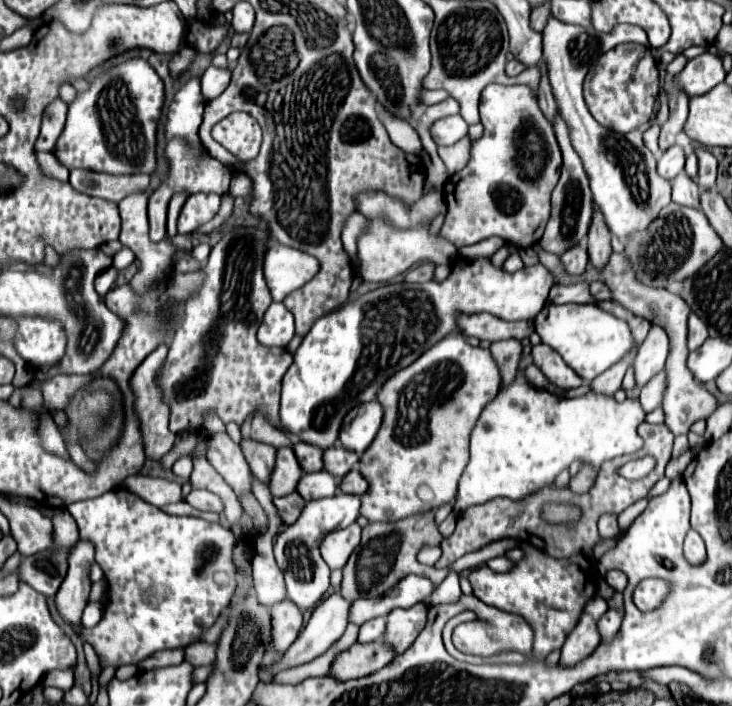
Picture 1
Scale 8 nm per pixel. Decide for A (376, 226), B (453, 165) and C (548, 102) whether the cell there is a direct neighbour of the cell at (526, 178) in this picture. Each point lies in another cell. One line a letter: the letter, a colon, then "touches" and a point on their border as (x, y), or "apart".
A: touches (448, 241)
B: touches (467, 161)
C: touches (541, 110)

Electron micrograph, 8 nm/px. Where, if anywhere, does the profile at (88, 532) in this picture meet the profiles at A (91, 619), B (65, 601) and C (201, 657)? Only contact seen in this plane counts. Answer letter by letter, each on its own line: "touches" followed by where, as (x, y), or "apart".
A: touches (100, 620)
B: touches (92, 545)
C: touches (191, 642)

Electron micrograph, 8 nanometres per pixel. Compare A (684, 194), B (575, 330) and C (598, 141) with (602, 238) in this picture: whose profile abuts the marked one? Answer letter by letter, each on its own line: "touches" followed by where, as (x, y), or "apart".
A: apart
B: apart
C: touches (604, 218)

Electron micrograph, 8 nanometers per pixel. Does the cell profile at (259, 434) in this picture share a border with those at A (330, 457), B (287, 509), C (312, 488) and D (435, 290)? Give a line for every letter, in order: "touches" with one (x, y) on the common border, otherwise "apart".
A: apart
B: apart
C: apart
D: touches (287, 433)

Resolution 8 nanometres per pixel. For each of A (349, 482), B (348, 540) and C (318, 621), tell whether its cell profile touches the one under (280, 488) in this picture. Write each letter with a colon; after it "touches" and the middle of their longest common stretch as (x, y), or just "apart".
A: apart
B: apart
C: apart

